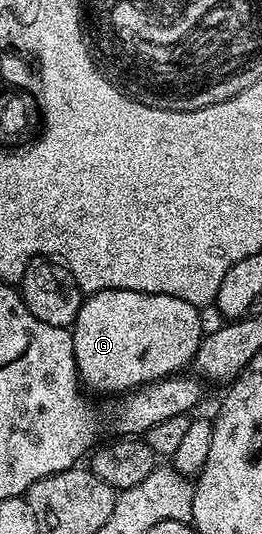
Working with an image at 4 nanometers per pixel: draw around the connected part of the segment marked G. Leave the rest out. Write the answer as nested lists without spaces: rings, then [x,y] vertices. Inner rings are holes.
[[[124,289],[90,294],[70,330],[80,382],[88,390],[114,395],[186,370],[205,336],[200,310],[193,303],[173,295]]]

